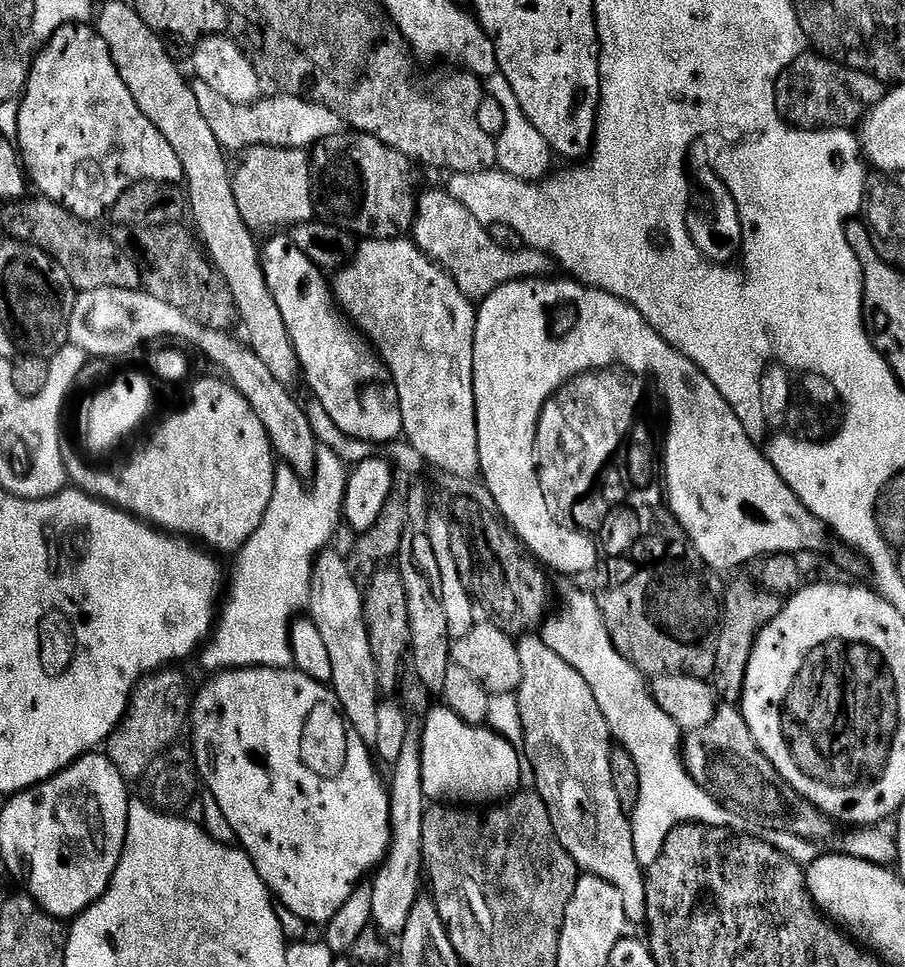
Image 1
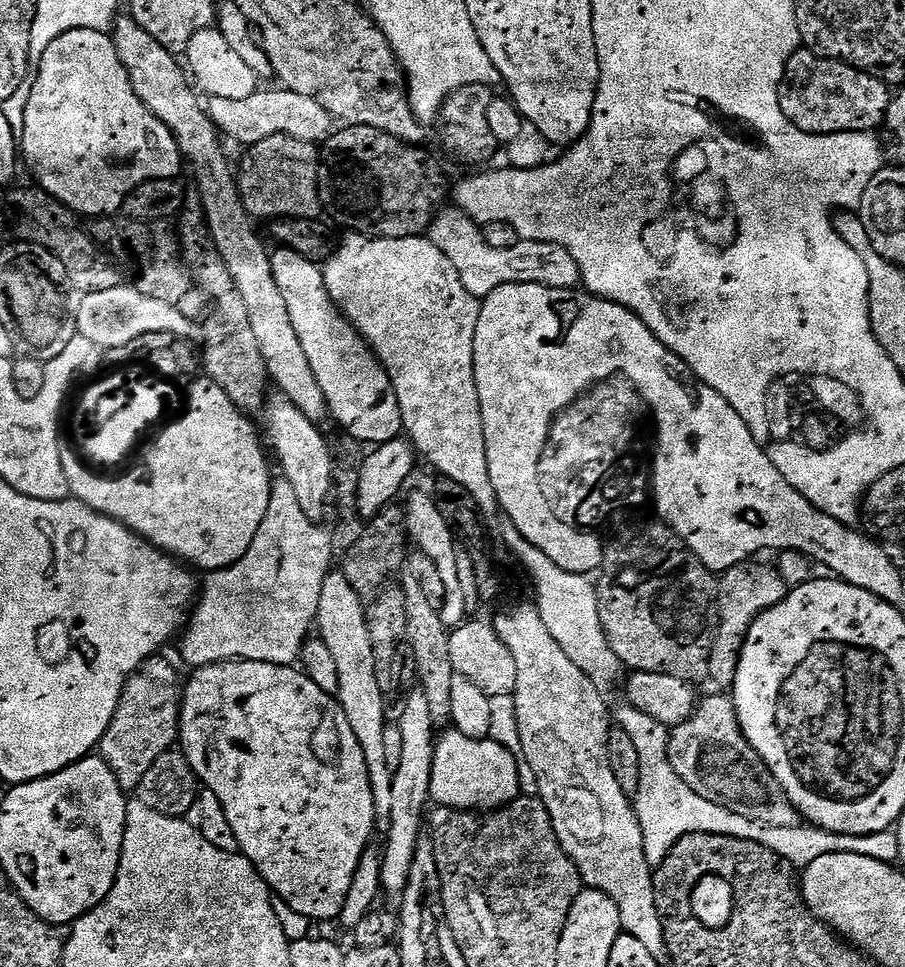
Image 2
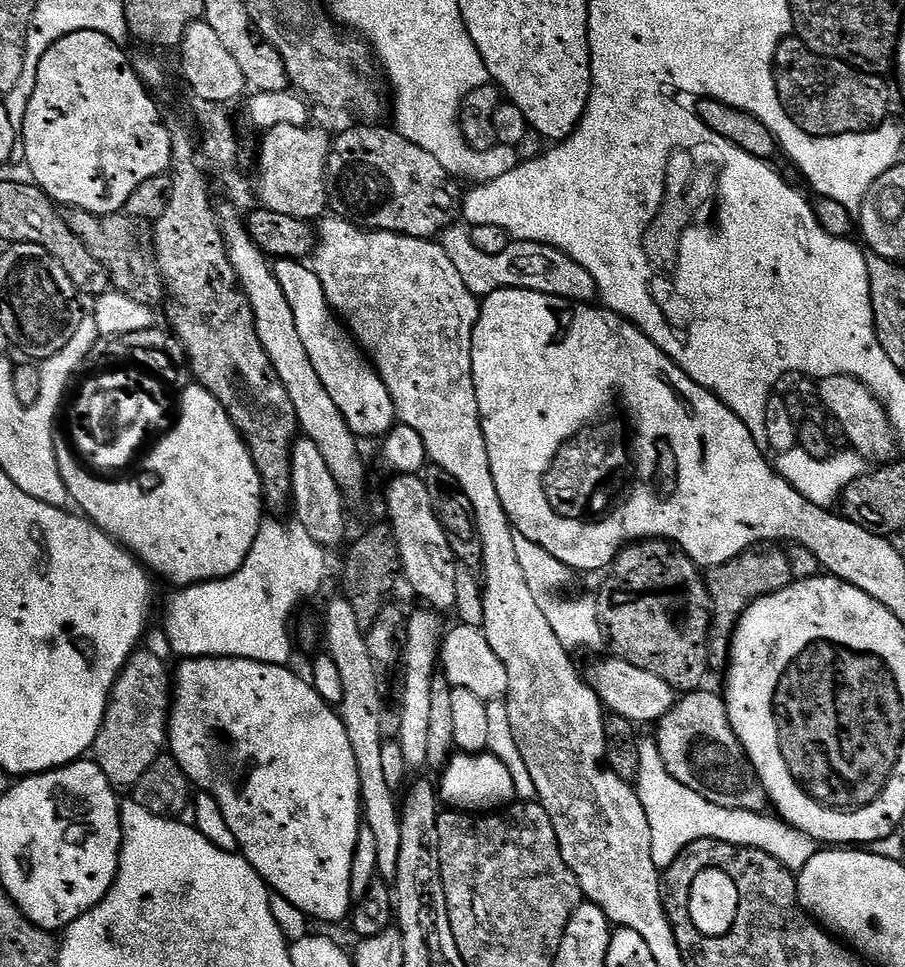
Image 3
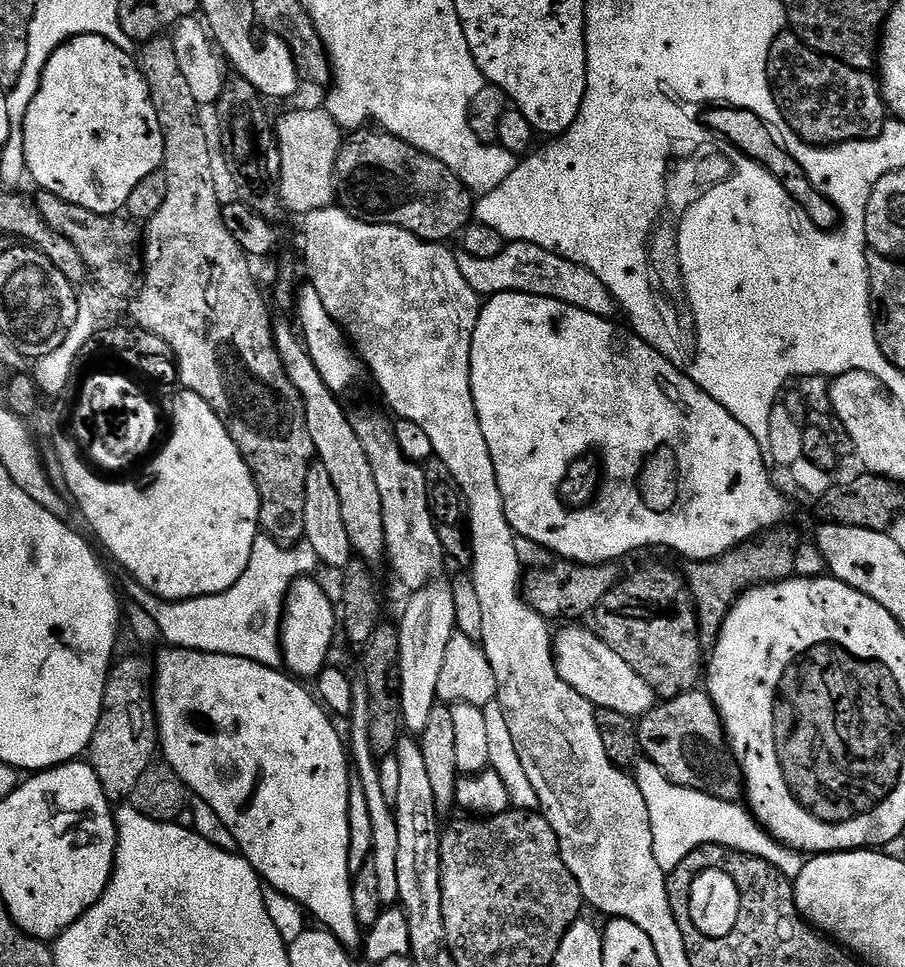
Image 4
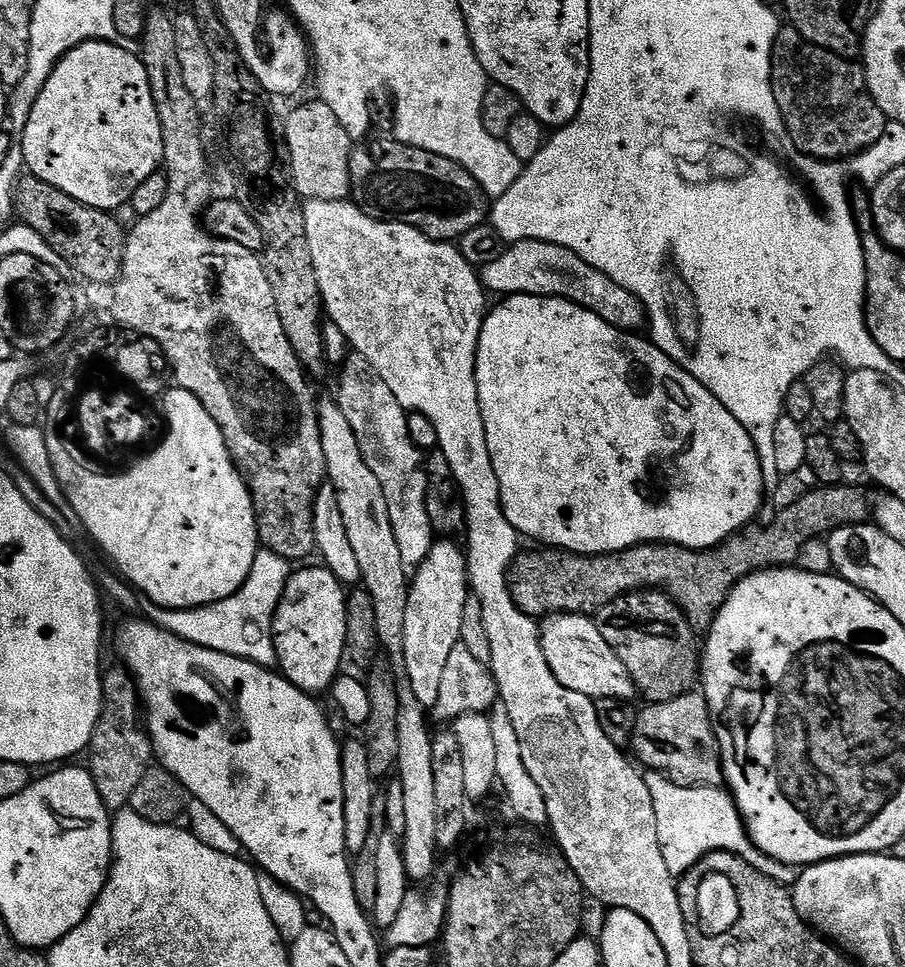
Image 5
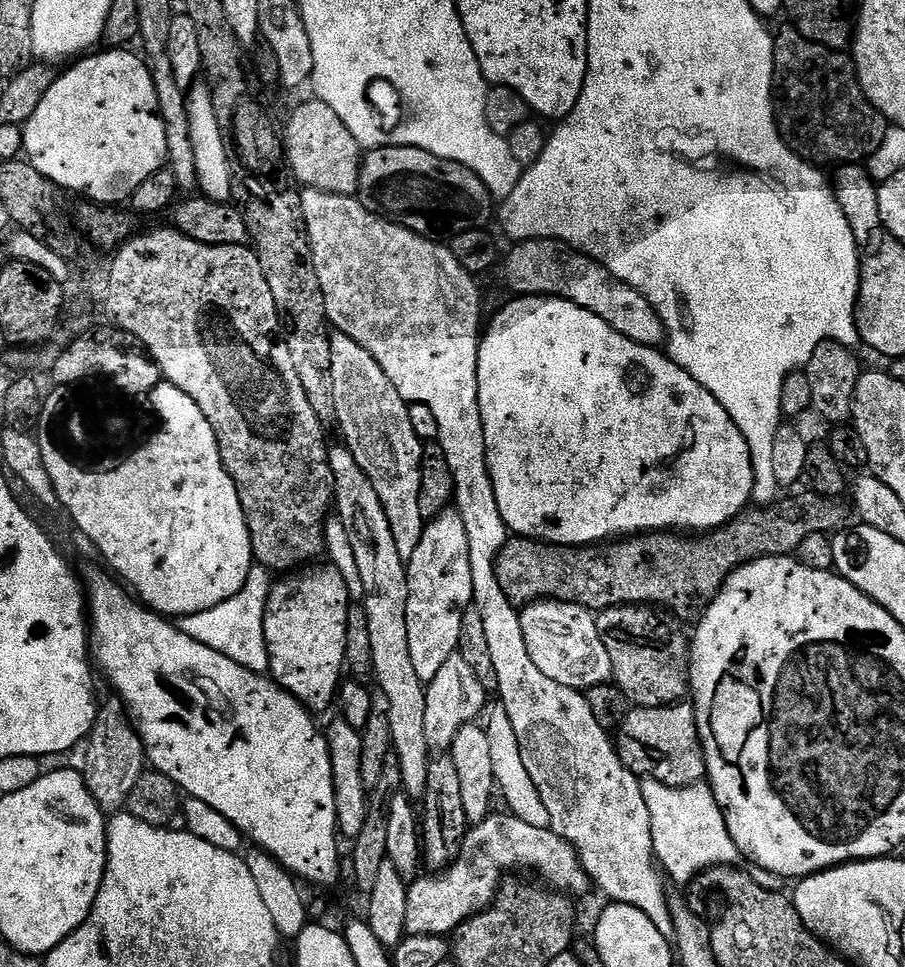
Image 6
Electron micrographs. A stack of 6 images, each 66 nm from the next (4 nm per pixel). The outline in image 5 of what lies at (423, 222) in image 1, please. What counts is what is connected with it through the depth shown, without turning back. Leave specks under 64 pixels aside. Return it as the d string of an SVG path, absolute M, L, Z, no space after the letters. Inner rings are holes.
M520 240L505 247L502 258L490 262L490 266L482 270L482 283L489 293L500 292L501 297L557 296L569 300L598 314L598 318L623 332L636 332L646 324L644 309L636 297L606 278L602 270L594 270L594 266L582 262L578 254L541 240Z

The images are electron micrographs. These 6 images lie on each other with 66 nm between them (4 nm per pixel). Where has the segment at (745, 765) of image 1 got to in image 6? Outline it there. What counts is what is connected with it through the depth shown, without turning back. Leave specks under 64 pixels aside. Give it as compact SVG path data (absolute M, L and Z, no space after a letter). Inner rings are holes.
M681 702L671 708L637 708L633 707L618 729L615 737L616 752L621 762L635 776L657 780L671 788L691 788L693 784L705 779L708 767L704 757L704 746L700 741L700 730L696 721L696 709L691 703Z

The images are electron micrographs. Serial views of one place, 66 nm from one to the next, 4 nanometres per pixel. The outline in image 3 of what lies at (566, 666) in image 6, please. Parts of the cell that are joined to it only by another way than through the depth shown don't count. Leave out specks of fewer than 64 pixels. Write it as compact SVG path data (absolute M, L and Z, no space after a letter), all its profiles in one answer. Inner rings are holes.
M619 658L611 659L598 661L589 672L586 672L589 686L596 691L601 704L611 715L626 718L637 726L652 726L676 705L676 689L662 682L658 674L650 674L650 670L638 670L638 666L630 666L630 662Z

